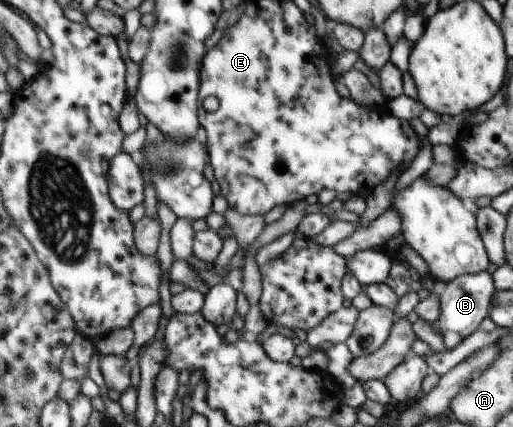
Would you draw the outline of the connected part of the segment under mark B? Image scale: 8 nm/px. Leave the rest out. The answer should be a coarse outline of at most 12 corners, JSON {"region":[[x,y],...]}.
{"region":[[487,271],[438,290],[445,351],[480,329],[495,295]]}

